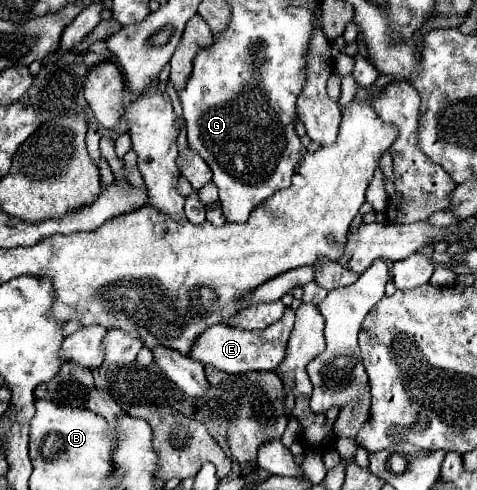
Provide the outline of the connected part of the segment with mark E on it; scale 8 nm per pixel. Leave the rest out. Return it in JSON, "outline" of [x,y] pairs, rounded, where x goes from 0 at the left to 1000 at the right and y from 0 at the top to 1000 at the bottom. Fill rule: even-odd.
{"outline":[[[600,631],[595,647],[553,676],[512,676],[478,663],[444,663],[403,700],[403,729],[423,745],[444,745],[474,761],[516,761],[516,757],[579,757],[583,741],[600,724],[600,700],[616,663],[616,635]]]}

